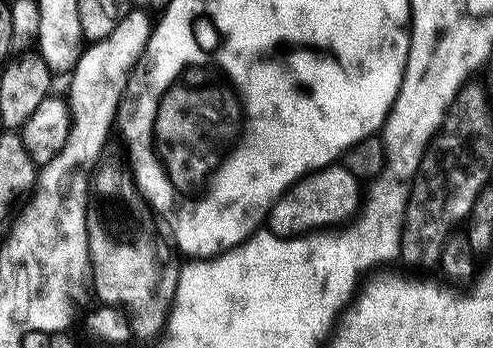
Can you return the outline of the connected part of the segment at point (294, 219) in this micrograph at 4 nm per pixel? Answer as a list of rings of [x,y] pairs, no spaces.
[[[344,166],[321,168],[298,180],[289,191],[273,203],[267,217],[267,228],[276,236],[286,238],[313,234],[318,230],[329,230],[332,229],[329,228],[332,224],[344,225],[352,221],[358,215],[362,204],[363,188],[357,177],[350,174]]]

